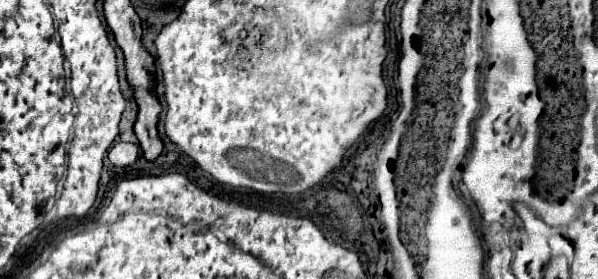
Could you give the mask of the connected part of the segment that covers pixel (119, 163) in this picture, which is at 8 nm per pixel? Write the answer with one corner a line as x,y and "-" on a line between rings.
116,143
110,151
108,151
108,159
112,165
116,167
126,167
132,165
138,159
138,147
132,143

